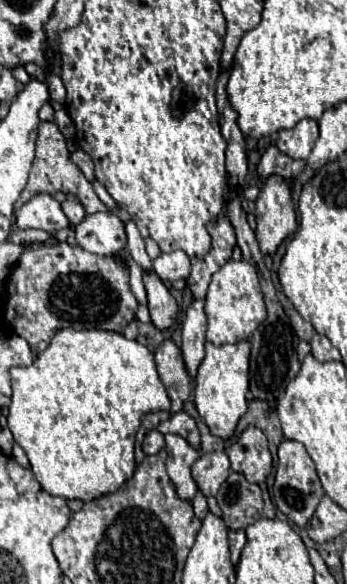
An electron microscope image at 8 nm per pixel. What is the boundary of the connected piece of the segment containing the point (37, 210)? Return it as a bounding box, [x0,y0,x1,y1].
[16,193,70,233]

